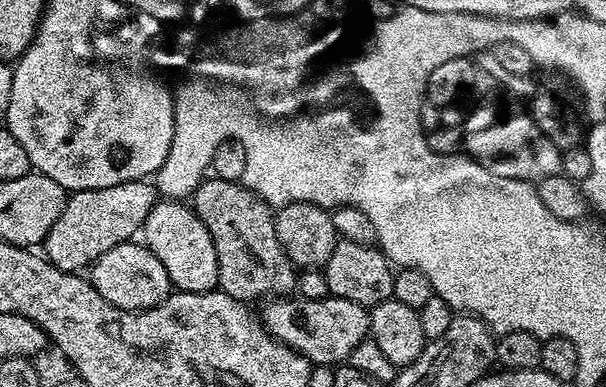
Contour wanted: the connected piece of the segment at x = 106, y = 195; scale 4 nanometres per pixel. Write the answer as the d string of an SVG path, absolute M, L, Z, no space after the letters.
M131 180L118 186L71 193L62 214L58 214L58 222L54 222L54 226L50 226L50 234L46 234L43 255L51 264L58 266L58 270L83 273L99 256L106 254L106 250L129 243L135 237L132 235L143 229L150 210L157 202L156 185L148 180Z

